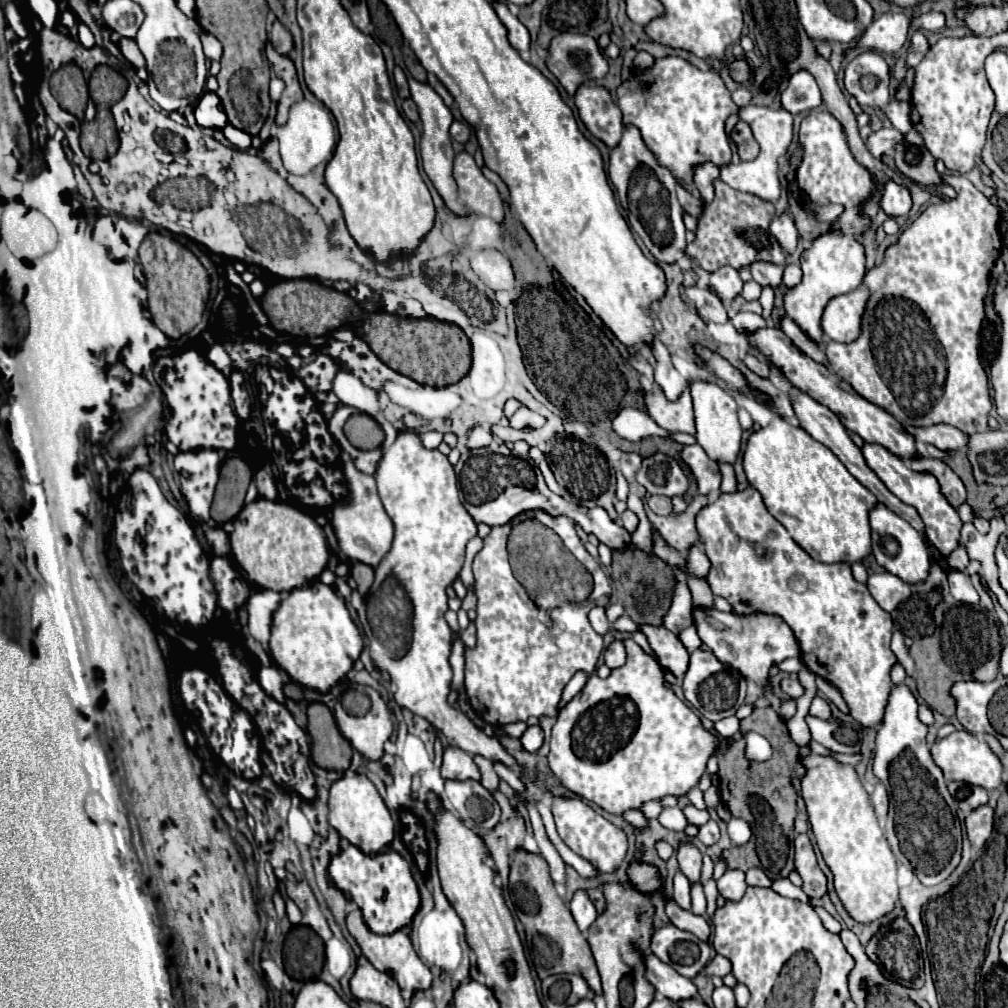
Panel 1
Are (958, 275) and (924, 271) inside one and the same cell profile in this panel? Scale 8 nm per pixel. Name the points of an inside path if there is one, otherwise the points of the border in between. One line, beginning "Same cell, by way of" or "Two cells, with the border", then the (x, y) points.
Same cell, by way of (941, 271)

